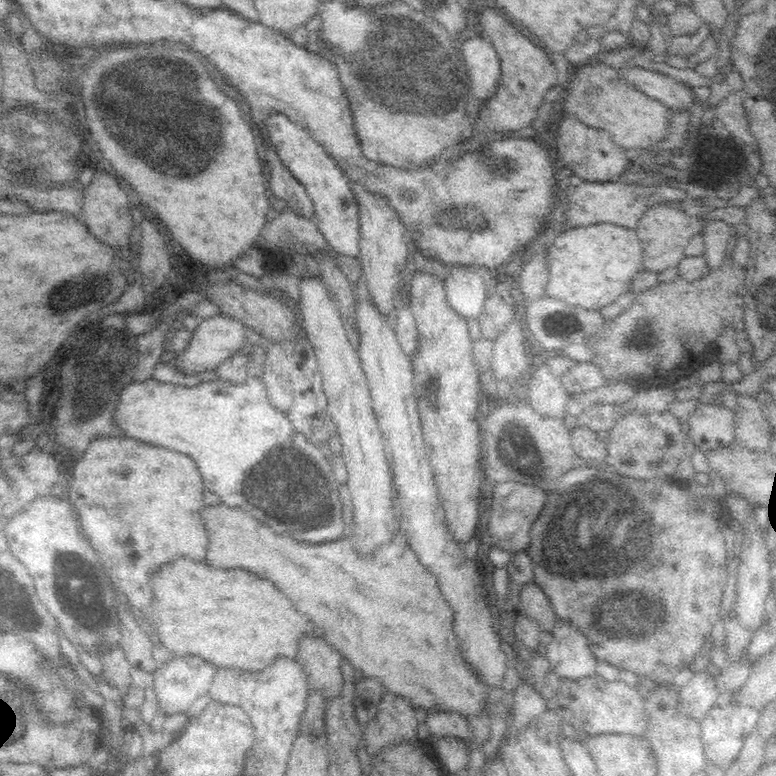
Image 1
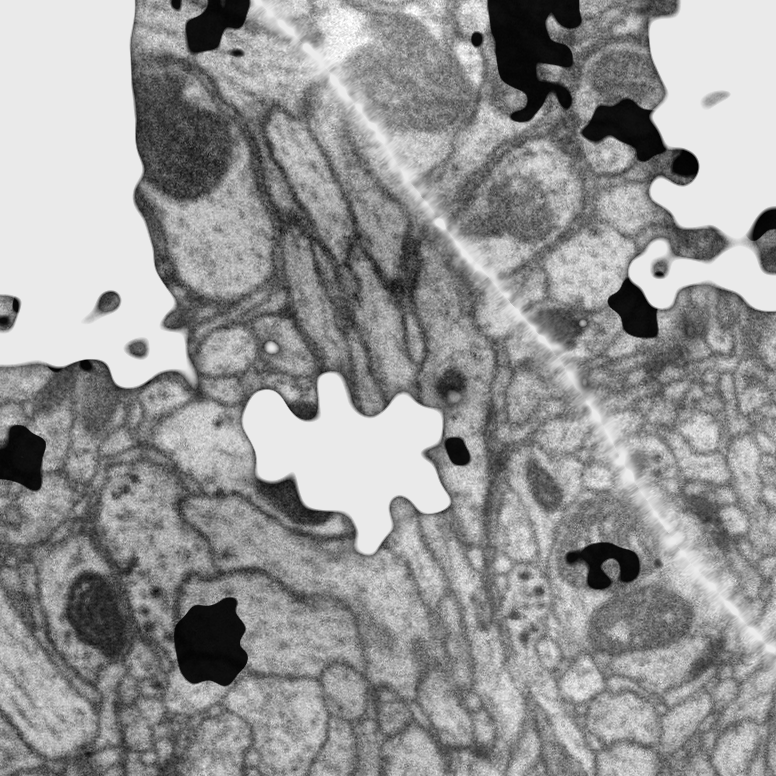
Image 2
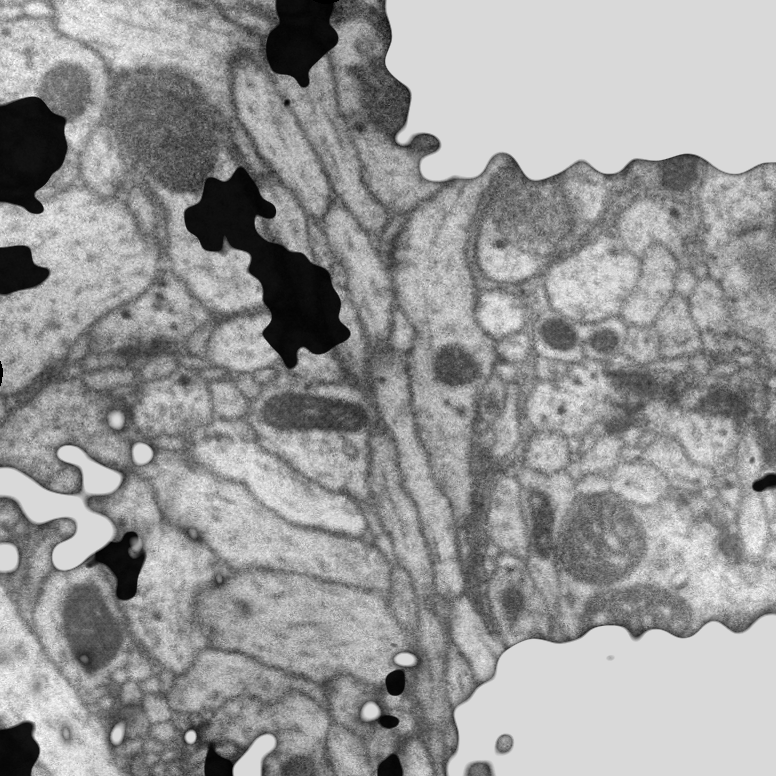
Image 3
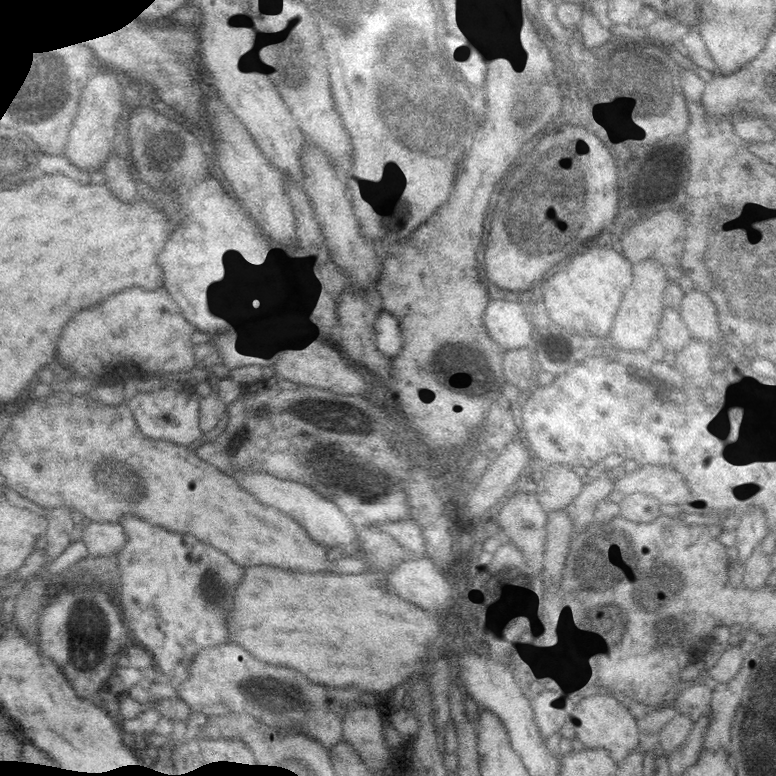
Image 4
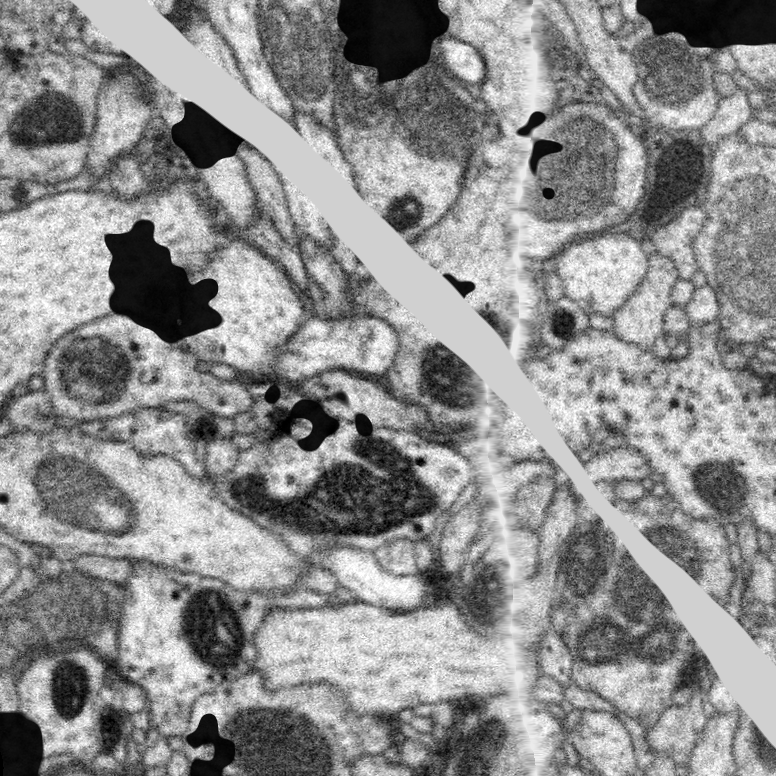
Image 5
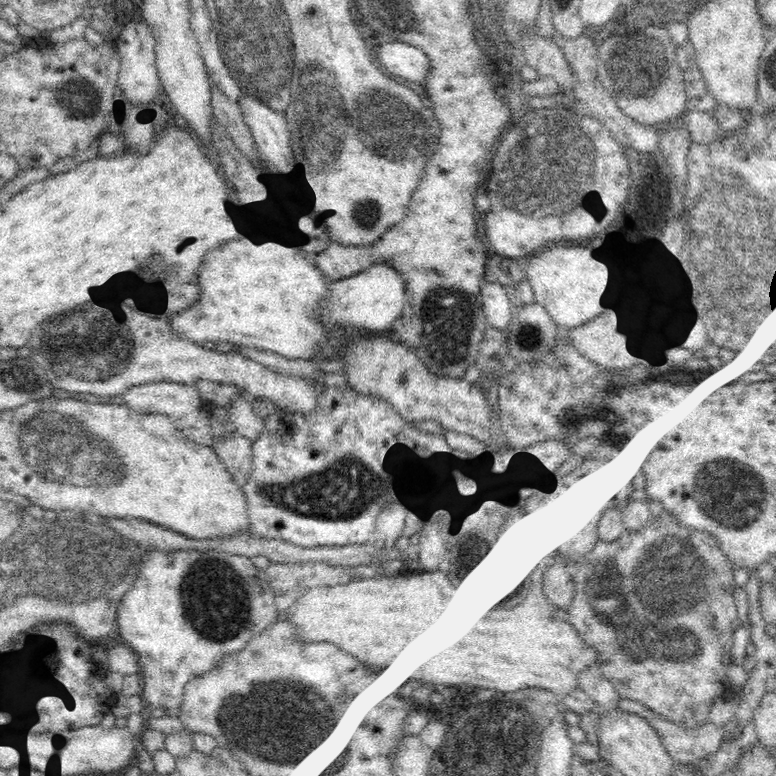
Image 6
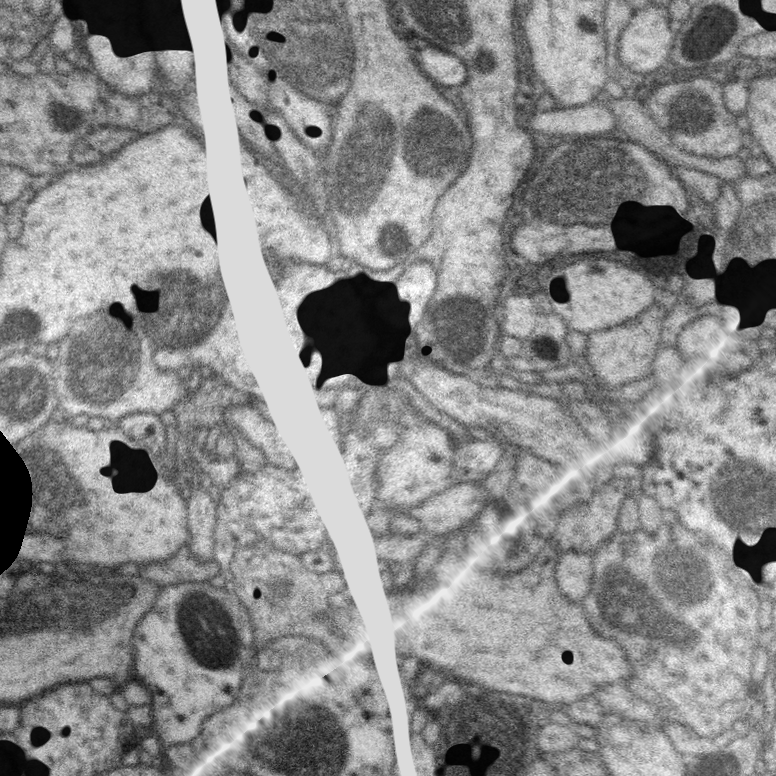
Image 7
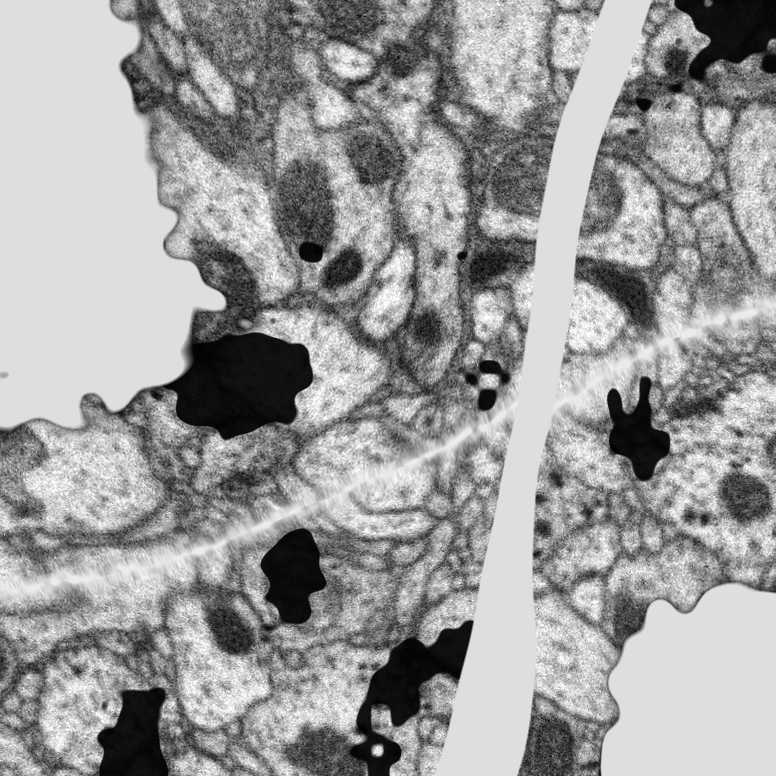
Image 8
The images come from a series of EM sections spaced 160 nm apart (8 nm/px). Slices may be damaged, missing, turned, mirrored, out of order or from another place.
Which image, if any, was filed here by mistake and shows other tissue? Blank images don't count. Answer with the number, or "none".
none

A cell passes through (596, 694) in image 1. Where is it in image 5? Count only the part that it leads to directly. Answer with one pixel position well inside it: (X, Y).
(600, 738)

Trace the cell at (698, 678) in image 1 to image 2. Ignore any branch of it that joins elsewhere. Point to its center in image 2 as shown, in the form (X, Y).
(679, 720)

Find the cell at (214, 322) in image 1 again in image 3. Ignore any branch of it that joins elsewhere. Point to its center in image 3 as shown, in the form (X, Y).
(244, 342)

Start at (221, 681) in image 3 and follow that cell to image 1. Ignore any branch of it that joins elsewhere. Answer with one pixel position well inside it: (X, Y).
(176, 685)

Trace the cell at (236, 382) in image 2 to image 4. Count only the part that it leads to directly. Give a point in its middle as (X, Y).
(212, 407)

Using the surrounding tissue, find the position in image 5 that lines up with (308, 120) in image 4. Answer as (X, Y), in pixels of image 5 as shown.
(320, 120)

